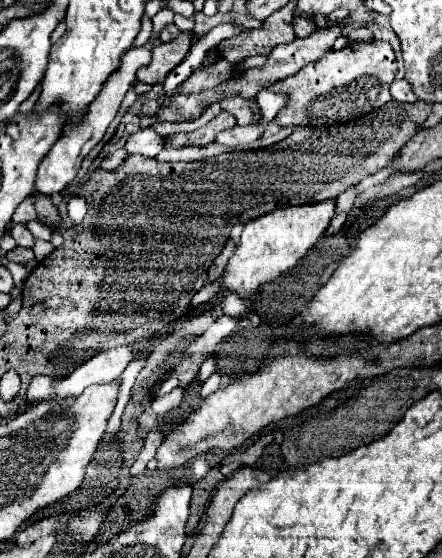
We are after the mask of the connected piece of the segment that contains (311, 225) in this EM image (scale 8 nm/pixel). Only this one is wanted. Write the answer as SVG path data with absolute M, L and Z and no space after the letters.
M329 198L317 204L277 208L273 212L249 220L243 226L243 234L239 238L235 254L229 258L225 266L221 292L229 288L239 296L247 298L255 294L261 284L271 282L273 278L289 272L297 264L297 260L303 258L307 250L325 234L333 216L335 216L335 198Z

